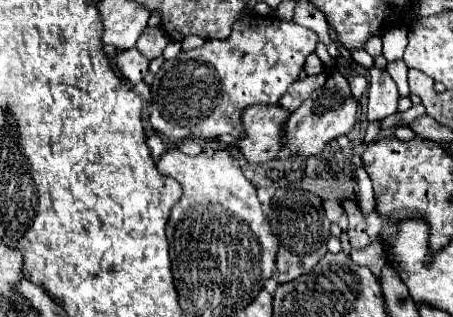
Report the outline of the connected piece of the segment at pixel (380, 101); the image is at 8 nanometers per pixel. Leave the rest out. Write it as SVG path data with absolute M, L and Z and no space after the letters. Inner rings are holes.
M372 67L368 85L368 121L382 121L396 113L398 97L400 95L392 77L386 71Z

